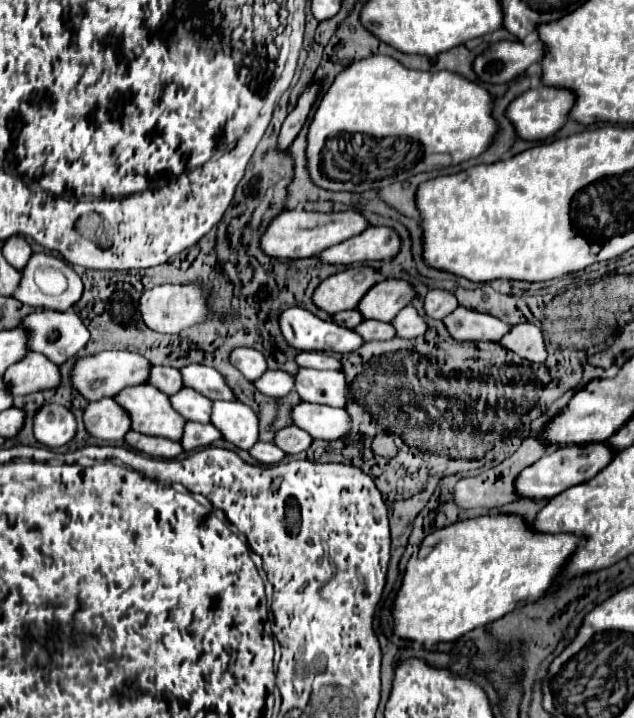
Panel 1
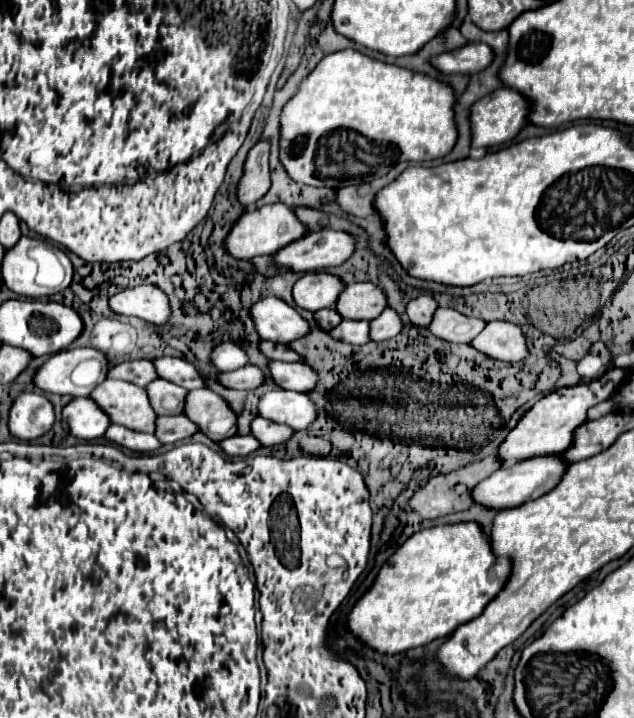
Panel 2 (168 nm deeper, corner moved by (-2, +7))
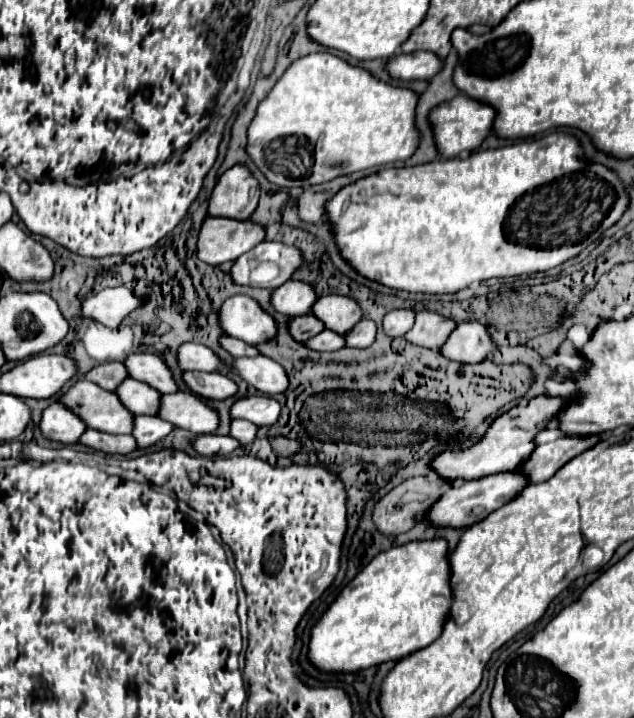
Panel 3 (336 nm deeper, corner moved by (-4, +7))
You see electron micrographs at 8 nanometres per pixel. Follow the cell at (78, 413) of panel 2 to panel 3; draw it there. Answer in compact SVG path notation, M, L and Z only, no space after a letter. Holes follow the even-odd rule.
M51 403L43 413L39 421L39 431L43 437L63 443L63 445L73 445L77 443L79 435L85 431L85 423L67 407L61 403Z

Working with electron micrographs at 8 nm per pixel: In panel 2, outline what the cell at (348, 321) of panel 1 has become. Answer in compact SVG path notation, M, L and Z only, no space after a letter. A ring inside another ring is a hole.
M321 309L315 313L315 319L317 319L319 327L325 331L331 331L333 327L337 327L341 323L341 315L337 315L337 309Z

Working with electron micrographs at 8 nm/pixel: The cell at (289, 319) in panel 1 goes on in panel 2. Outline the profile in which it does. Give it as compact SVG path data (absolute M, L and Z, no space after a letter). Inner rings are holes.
M265 297L255 303L251 315L261 339L287 345L293 339L301 339L301 335L309 335L309 321L277 297Z

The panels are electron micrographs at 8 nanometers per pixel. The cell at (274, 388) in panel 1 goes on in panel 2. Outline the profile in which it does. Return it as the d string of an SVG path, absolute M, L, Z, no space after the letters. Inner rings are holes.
M245 365L237 371L231 371L231 373L221 373L219 375L219 381L225 385L225 387L231 387L231 389L257 389L263 385L265 381L265 373L263 369L255 367L255 365Z

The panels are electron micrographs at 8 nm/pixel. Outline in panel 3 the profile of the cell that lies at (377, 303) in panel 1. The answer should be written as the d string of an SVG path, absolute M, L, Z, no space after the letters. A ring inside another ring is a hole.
M323 295L319 297L311 313L325 325L325 329L331 329L339 335L347 333L359 319L361 319L361 309L359 305L343 295Z

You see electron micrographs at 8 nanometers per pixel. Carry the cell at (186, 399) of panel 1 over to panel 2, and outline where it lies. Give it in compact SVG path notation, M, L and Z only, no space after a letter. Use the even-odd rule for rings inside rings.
M157 379L147 387L149 399L157 415L181 415L185 411L185 391L167 379Z

